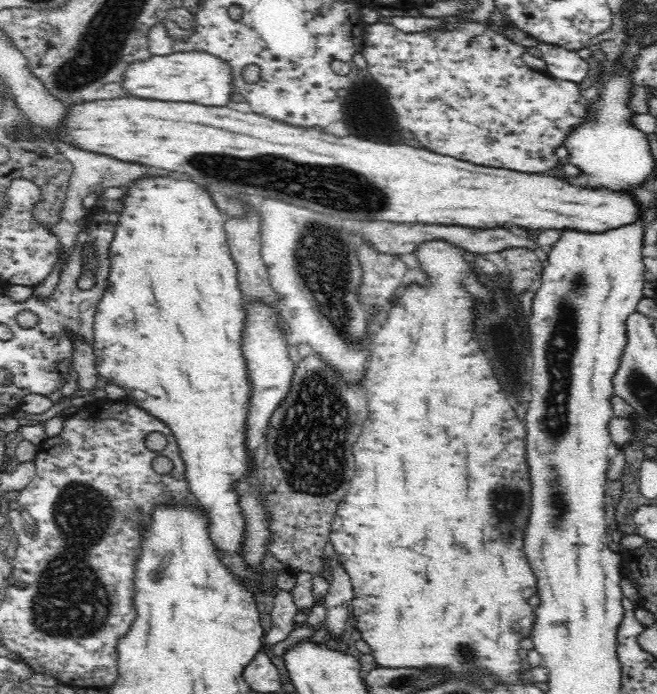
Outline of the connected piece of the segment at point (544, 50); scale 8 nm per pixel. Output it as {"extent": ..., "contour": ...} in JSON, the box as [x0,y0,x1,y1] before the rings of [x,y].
{"extent":[534,41,589,85],"contour":[[[541,41],[534,48],[538,52],[538,58],[546,64],[546,71],[542,71],[544,75],[580,85],[583,83],[589,72],[589,63],[575,51]]]}

